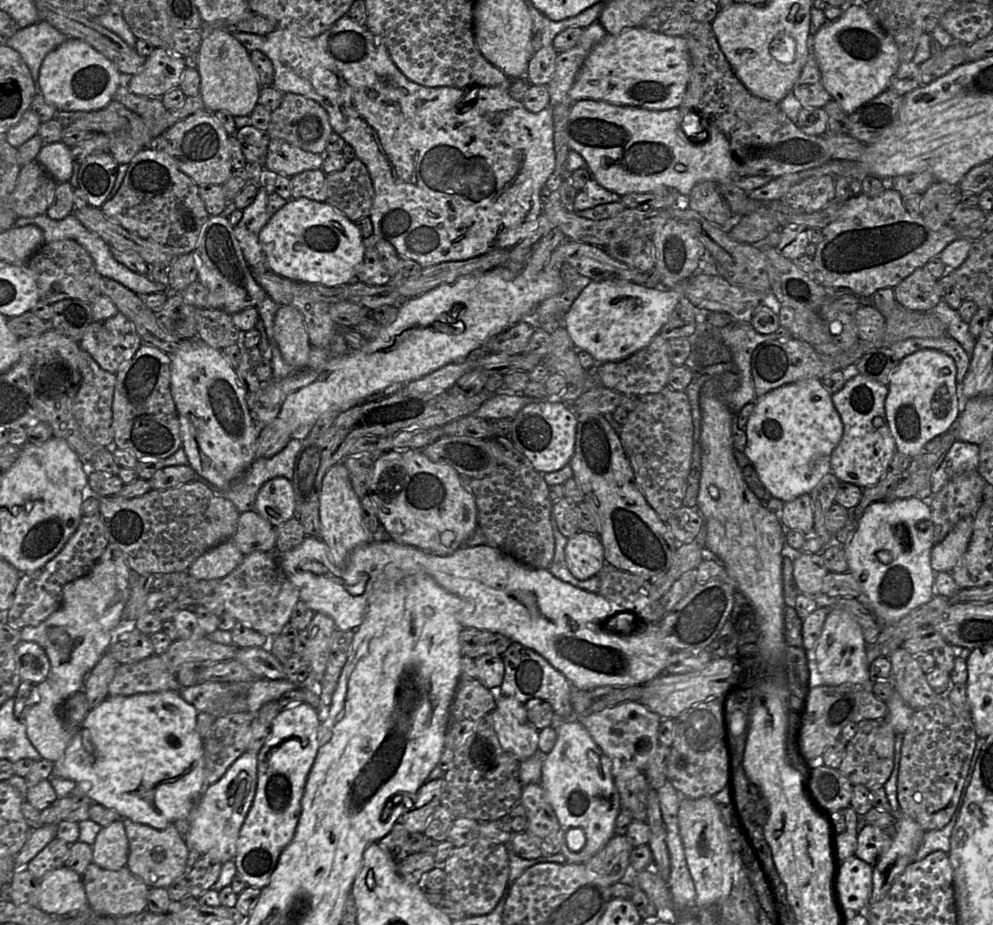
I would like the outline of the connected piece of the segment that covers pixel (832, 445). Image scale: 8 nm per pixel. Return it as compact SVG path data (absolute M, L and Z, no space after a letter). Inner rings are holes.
M816 378L805 379L795 383L780 386L768 392L763 397L755 400L755 410L752 413L746 426L747 444L745 453L751 461L751 465L756 470L760 481L763 483L768 492L775 498L778 498L784 502L789 502L799 497L800 495L810 494L811 491L820 482L820 480L827 473L831 472L831 455L842 438L843 429L843 422L841 417L832 402L832 395L824 388L821 380Z

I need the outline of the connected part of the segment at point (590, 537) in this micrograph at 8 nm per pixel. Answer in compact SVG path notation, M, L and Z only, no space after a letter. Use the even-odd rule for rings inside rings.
M580 530L568 538L565 560L567 568L578 580L588 580L599 574L606 565L599 536Z

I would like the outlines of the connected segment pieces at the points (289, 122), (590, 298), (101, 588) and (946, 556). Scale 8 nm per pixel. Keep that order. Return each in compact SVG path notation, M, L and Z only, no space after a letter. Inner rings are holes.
M286 93L280 106L271 112L265 132L270 139L283 140L304 151L325 155L324 149L332 131L328 114L319 103L300 94Z
M611 280L590 281L563 318L576 349L589 352L596 364L622 361L648 346L668 322L683 296L683 284L672 289Z
M108 543L104 552L92 570L83 577L67 583L63 588L61 607L37 626L25 626L21 629L21 641L36 642L46 652L50 660L50 678L52 678L65 700L75 692L82 690L88 673L97 664L112 644L112 637L120 630L131 627L122 622L123 608L129 598L130 568L119 547Z
M974 516L961 519L943 541L931 551L931 567L935 573L949 572L966 552L973 532Z

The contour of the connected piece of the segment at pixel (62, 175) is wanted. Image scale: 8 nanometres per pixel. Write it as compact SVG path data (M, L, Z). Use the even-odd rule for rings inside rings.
M62 141L45 144L40 149L36 160L57 181L68 182L72 176L73 159L71 147Z

